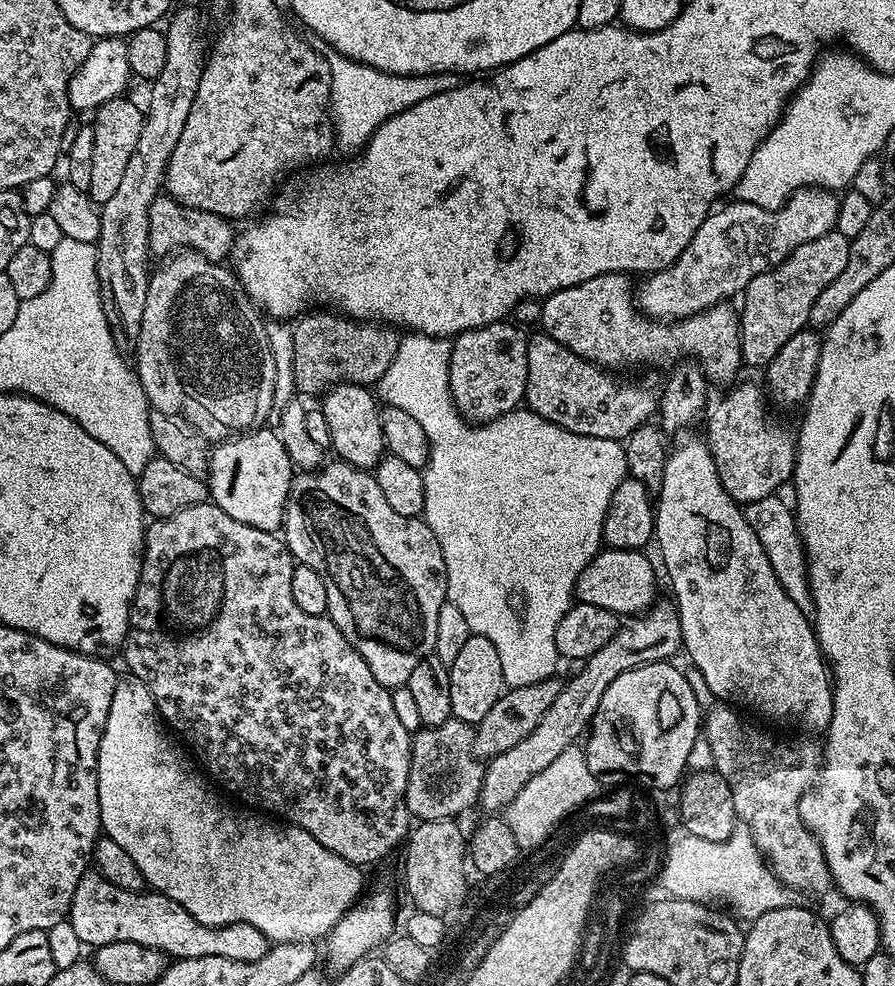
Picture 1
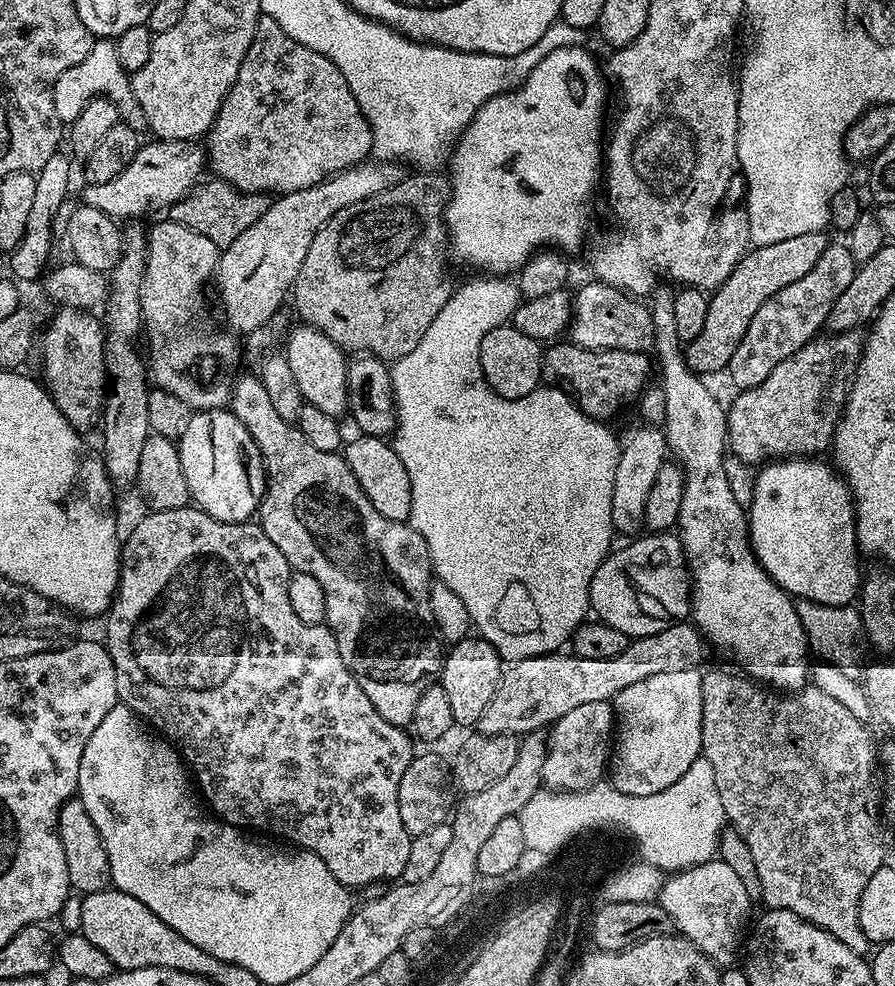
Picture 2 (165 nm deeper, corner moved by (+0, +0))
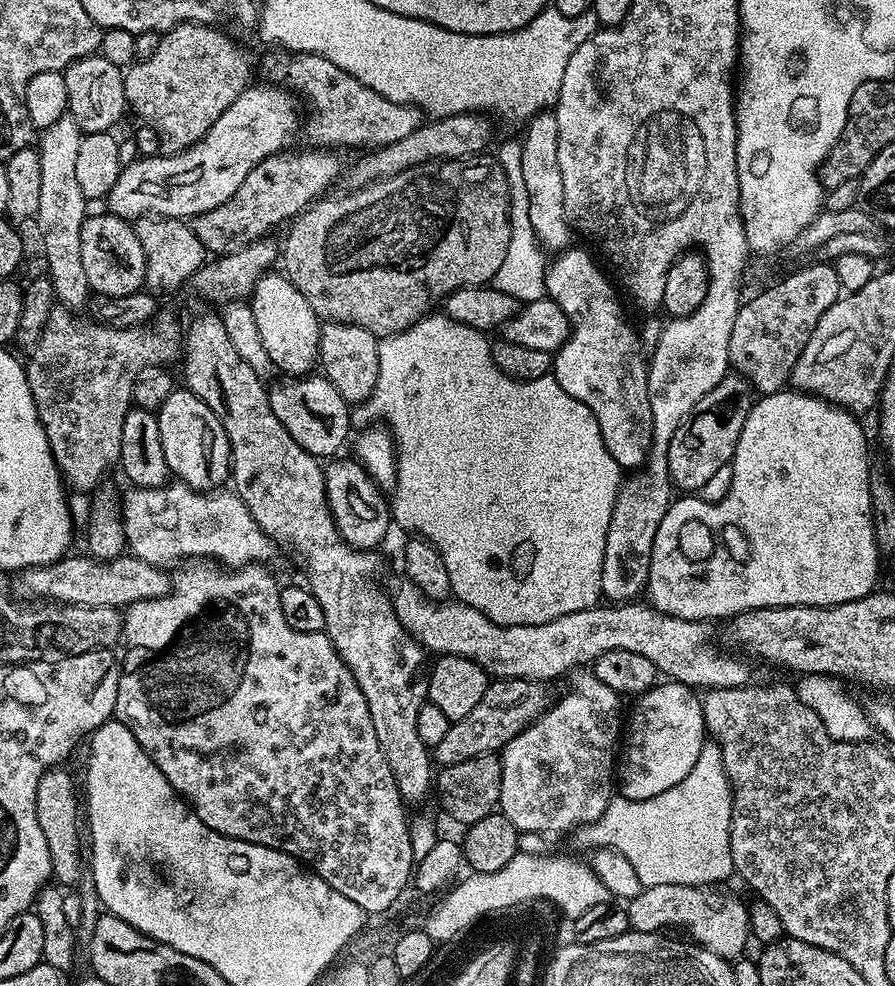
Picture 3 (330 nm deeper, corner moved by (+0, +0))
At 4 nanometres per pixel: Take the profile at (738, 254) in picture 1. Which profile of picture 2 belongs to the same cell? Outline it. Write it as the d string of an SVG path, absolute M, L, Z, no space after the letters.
M592 278L589 281L589 284L582 285L574 292L571 343L580 344L584 348L630 350L634 354L648 352L653 347L652 313L649 305L638 302L637 297L628 295L620 288L603 284L600 280Z

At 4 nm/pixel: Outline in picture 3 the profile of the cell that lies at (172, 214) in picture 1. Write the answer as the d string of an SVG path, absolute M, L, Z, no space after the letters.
M308 146L305 149L305 152L281 150L272 153L262 162L258 162L258 166L254 166L254 170L250 170L250 174L246 174L242 186L238 186L238 190L234 190L234 194L230 198L226 198L226 202L222 202L222 206L214 206L214 210L206 210L201 216L195 217L190 226L194 230L198 242L202 242L204 249L216 256L224 256L228 252L236 252L239 248L245 248L247 244L252 244L255 240L265 239L271 228L276 228L279 224L284 223L287 225L295 220L305 208L325 193L323 191L334 180L339 176L341 179L342 164L340 168L341 153L339 151L319 146Z

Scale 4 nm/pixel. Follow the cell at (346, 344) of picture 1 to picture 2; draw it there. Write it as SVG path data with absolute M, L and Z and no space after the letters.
M408 174L403 180L390 186L390 190L382 190L382 194L374 194L362 202L354 202L354 206L346 206L346 210L338 210L338 214L329 218L326 226L322 226L322 230L318 230L318 234L314 234L314 242L310 242L310 250L306 250L306 259L302 261L302 270L298 270L298 278L292 286L290 300L291 303L292 300L296 303L296 312L301 316L299 319L305 324L311 324L322 334L326 334L326 338L330 338L330 342L334 342L348 354L367 354L376 356L385 362L394 362L398 358L410 354L410 350L414 350L414 346L418 346L418 342L422 342L422 334L426 334L426 330L430 330L430 322L434 322L434 318L438 318L438 310L442 310L442 306L446 306L446 302L454 293L452 276L448 273L448 260L450 261L449 253L446 251L449 247L448 229L444 226L444 206L449 188L449 181L445 177L443 180L440 176Z

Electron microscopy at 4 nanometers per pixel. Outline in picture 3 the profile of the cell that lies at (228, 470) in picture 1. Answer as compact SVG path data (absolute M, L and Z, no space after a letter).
M177 387L162 402L156 412L158 430L162 434L162 450L166 454L166 466L169 473L179 483L189 484L197 492L211 492L219 489L223 480L227 481L232 466L230 442L222 422L187 387Z

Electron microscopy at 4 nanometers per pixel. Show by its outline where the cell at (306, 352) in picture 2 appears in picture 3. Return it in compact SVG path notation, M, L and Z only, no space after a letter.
M266 274L252 291L250 303L254 323L266 346L266 354L270 354L273 369L290 376L307 376L317 367L320 359L321 317L287 276L272 275Z

